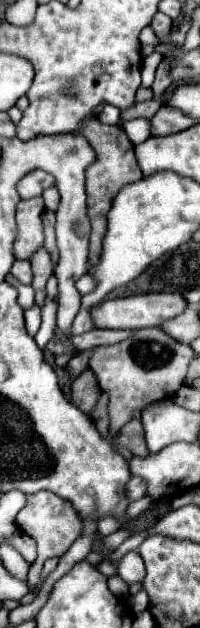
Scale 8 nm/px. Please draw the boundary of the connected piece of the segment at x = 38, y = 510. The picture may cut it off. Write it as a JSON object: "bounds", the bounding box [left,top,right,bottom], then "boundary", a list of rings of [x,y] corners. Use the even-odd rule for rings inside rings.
{"bounds":[17,491,83,591],"boundary":[[[39,491],[39,493],[33,493],[27,497],[27,505],[19,511],[17,515],[17,525],[23,533],[27,533],[29,537],[33,537],[37,541],[37,561],[31,565],[29,569],[29,589],[35,591],[43,577],[41,577],[41,565],[45,563],[45,559],[49,557],[61,557],[63,553],[67,553],[67,549],[73,545],[73,541],[81,535],[81,529],[83,529],[83,521],[79,519],[77,511],[73,509],[71,501],[65,501],[61,499],[59,495],[51,493],[51,491]]]}

